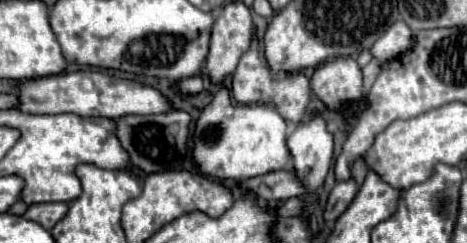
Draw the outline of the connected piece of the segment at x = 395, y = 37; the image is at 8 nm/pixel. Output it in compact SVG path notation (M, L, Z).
M398 20L394 22L394 26L390 26L390 30L386 30L384 36L380 36L374 46L370 48L370 54L378 60L378 62L388 62L398 58L400 54L404 54L408 48L412 46L412 30L406 26L406 22Z

